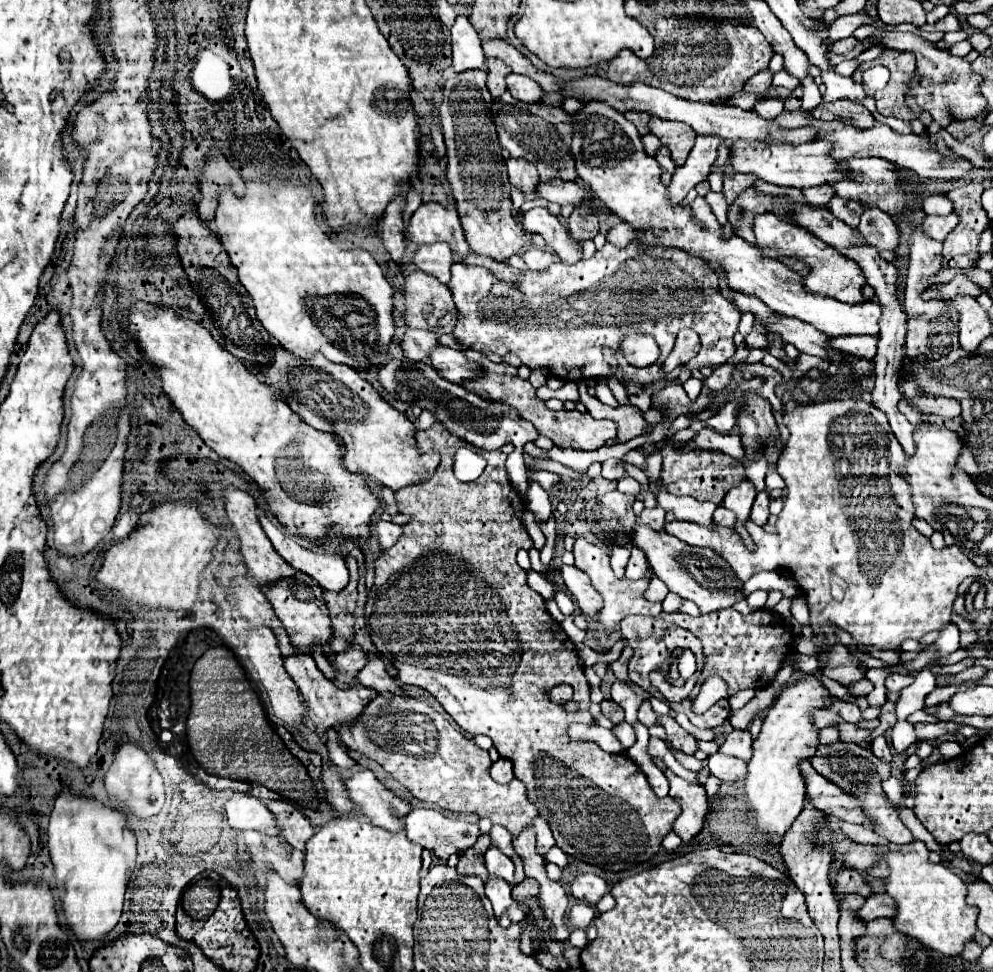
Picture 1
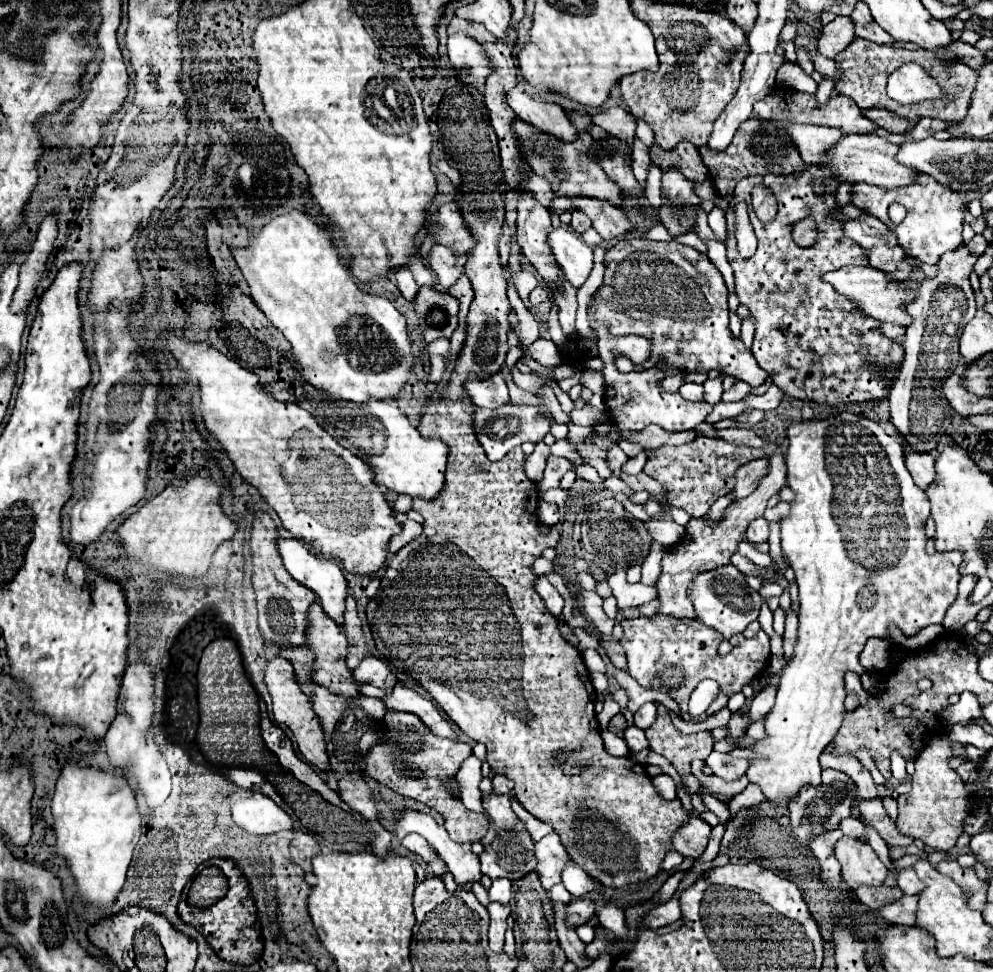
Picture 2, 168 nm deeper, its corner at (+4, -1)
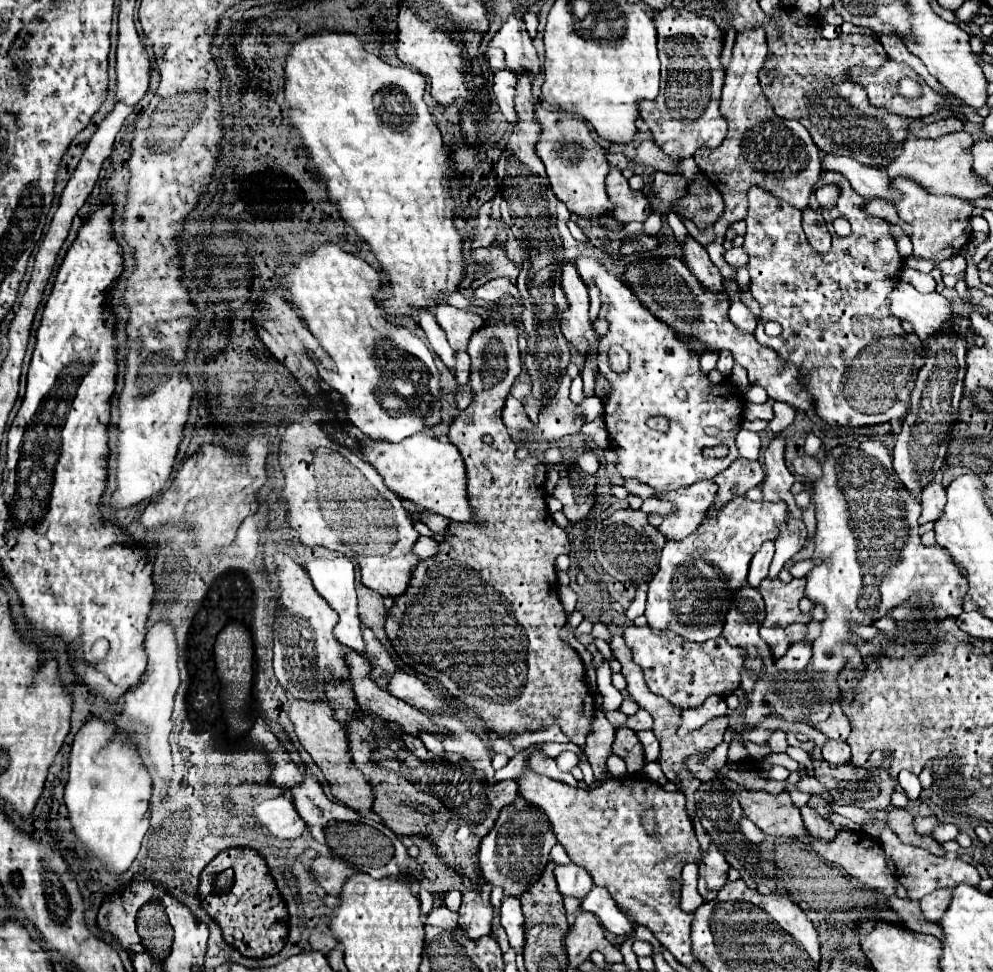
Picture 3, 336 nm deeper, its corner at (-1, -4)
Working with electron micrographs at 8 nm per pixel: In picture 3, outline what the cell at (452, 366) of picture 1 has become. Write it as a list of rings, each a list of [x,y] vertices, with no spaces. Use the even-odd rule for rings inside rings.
[[[513,395],[507,397],[507,403],[503,407],[503,421],[505,421],[505,425],[509,429],[517,429],[517,431],[519,429],[531,429],[533,427],[531,419],[523,411],[523,405]]]

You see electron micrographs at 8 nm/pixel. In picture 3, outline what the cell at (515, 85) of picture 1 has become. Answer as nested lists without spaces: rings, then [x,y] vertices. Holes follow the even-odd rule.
[[[541,105],[535,107],[535,115],[543,129],[541,139],[537,143],[537,155],[545,163],[555,197],[567,205],[569,213],[583,219],[591,219],[593,225],[611,229],[611,225],[601,223],[601,217],[611,217],[615,211],[615,205],[607,199],[605,191],[605,177],[609,173],[605,149],[591,137],[591,131],[587,129],[583,119],[557,111],[547,111]]]

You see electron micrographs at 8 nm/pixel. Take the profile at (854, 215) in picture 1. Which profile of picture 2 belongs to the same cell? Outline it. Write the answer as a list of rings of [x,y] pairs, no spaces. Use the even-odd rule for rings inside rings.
[[[862,214],[860,218],[850,218],[842,224],[844,234],[868,250],[868,262],[872,268],[886,270],[894,276],[894,280],[906,280],[912,274],[912,266],[904,260],[906,254],[902,246],[896,242],[896,236],[870,214]]]

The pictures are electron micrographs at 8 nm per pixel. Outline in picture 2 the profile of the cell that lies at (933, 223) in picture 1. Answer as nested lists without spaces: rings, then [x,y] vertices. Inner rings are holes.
[[[918,174],[920,178],[908,186],[900,186],[900,188],[882,188],[882,186],[870,186],[870,184],[856,184],[852,188],[852,204],[856,208],[860,208],[866,214],[872,214],[876,218],[880,218],[898,238],[900,246],[904,250],[910,248],[910,256],[926,262],[926,264],[936,264],[938,258],[944,252],[956,250],[962,242],[962,224],[964,224],[964,216],[962,216],[962,206],[964,200],[958,196],[958,192],[940,186],[932,176],[926,174]],[[892,202],[900,202],[906,208],[906,220],[902,220],[900,224],[894,224],[888,218],[888,206]]]

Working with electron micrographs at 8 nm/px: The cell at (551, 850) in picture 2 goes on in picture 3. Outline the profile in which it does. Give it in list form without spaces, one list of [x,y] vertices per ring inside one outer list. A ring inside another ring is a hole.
[[[571,863],[567,867],[557,865],[555,879],[557,879],[559,891],[563,897],[581,899],[581,897],[585,897],[585,893],[589,893],[589,889],[593,889],[593,879],[589,877],[589,873],[575,863]]]

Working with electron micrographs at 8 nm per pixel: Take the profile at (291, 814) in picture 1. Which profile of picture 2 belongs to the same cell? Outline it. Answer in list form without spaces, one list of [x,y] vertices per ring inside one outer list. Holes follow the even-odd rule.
[[[294,830],[294,838],[290,842],[290,856],[292,860],[304,868],[304,872],[310,872],[310,858],[320,852],[320,844],[310,834],[304,834],[300,830]]]

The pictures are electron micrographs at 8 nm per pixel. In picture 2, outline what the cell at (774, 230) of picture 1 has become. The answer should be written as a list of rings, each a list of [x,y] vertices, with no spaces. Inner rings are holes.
[[[842,266],[840,270],[834,270],[834,272],[826,272],[822,274],[822,280],[832,284],[838,294],[850,298],[854,302],[854,306],[874,318],[874,320],[880,320],[880,322],[892,322],[892,324],[900,324],[900,326],[908,326],[912,322],[912,318],[906,314],[904,306],[914,298],[906,286],[900,286],[898,282],[894,280],[888,280],[886,282],[886,276],[884,272],[872,268],[872,266]]]

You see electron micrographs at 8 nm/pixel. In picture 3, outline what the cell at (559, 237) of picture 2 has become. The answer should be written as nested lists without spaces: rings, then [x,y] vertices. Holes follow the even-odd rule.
[[[579,257],[575,265],[581,279],[585,283],[593,279],[601,291],[601,301],[609,303],[609,331],[601,337],[607,339],[607,353],[611,343],[619,343],[631,357],[629,369],[621,375],[611,369],[607,359],[607,379],[613,385],[613,395],[605,403],[605,423],[611,449],[617,453],[619,475],[623,479],[637,479],[665,493],[689,487],[701,479],[713,479],[717,473],[725,471],[739,457],[735,437],[743,421],[743,393],[729,383],[711,383],[707,375],[701,373],[699,353],[681,341],[669,325],[653,317],[629,287],[599,261]],[[655,415],[671,419],[671,429],[667,433],[653,431],[645,425],[645,421]],[[705,427],[721,429],[721,437],[709,437]],[[719,443],[729,445],[729,455],[725,459],[705,459],[701,455],[703,447]]]

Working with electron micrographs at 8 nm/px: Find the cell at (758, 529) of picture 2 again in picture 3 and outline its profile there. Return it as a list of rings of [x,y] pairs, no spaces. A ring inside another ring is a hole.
[[[767,541],[763,543],[763,547],[757,551],[757,555],[753,557],[751,561],[751,567],[749,567],[749,577],[747,577],[747,583],[755,589],[759,589],[759,583],[769,575],[769,565],[771,565],[771,559],[773,559],[773,543]]]

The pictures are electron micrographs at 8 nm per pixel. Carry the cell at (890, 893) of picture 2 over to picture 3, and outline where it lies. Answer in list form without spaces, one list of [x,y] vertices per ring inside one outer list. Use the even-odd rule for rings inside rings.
[[[893,895],[893,897],[889,899],[889,905],[891,905],[891,909],[903,919],[903,923],[905,923],[907,929],[917,931],[917,933],[929,933],[929,935],[935,935],[937,939],[943,941],[941,925],[937,925],[935,921],[929,921],[929,919],[923,917],[921,907],[919,907],[919,901],[899,899],[899,897]]]

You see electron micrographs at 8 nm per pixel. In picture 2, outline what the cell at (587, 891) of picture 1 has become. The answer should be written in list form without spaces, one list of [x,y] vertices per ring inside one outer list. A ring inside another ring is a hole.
[[[582,900],[582,902],[570,902],[568,908],[566,908],[566,920],[570,926],[578,926],[578,924],[584,924],[588,922],[588,918],[594,916],[594,902],[592,900]]]

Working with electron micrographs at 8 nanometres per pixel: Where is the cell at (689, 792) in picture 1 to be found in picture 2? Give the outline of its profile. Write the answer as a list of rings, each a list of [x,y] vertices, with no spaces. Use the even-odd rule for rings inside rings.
[[[688,812],[688,822],[676,830],[672,836],[674,848],[688,858],[698,858],[708,844],[710,838],[710,826],[694,812]]]

